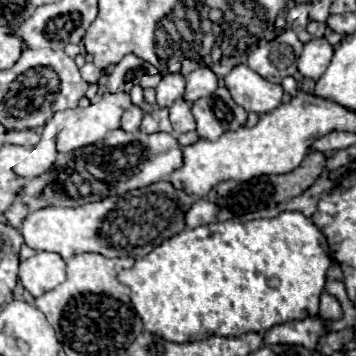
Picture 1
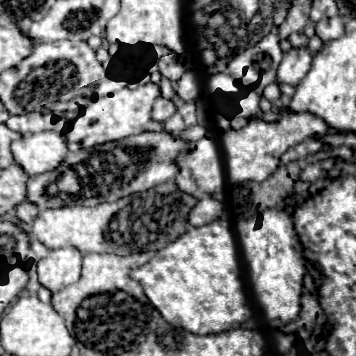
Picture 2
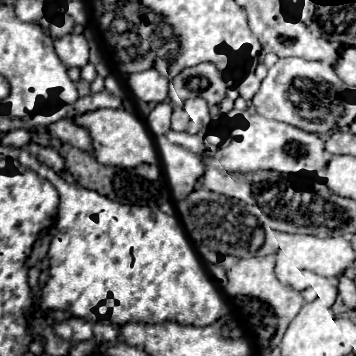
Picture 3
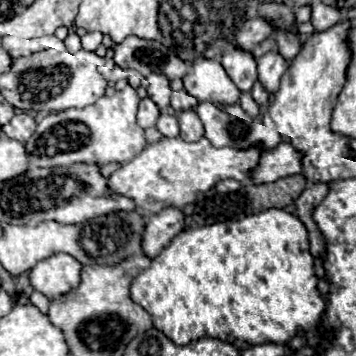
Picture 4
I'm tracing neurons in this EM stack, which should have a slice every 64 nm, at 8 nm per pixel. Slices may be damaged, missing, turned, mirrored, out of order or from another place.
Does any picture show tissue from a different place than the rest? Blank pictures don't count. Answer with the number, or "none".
none

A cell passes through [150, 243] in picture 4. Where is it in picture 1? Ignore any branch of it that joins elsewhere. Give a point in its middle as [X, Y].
[201, 212]

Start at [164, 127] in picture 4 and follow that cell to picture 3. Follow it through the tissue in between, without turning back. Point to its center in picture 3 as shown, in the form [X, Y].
[181, 117]

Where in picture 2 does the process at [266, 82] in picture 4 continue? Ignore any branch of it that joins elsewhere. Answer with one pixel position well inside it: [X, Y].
[296, 64]

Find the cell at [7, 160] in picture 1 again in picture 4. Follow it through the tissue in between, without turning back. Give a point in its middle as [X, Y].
[6, 158]

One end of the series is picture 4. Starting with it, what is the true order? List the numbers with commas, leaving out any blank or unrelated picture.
4, 3, 2, 1

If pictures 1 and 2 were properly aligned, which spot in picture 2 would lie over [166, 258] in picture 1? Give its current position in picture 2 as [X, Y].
[180, 255]

